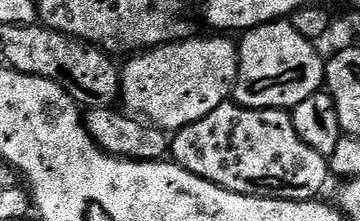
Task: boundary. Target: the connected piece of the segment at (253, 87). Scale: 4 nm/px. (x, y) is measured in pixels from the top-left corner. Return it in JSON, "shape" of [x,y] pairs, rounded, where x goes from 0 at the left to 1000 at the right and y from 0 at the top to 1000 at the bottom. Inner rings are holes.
{"shape":[[[769,95],[742,104],[725,122],[711,122],[703,140],[675,145],[672,172],[661,195],[661,244],[667,290],[656,335],[656,389],[650,398],[653,462],[669,484],[703,484],[706,493],[808,493],[822,484],[850,439],[861,439],[878,412],[903,389],[900,312],[906,271],[878,231],[869,181],[839,167],[828,131],[811,122],[808,100]]]}

